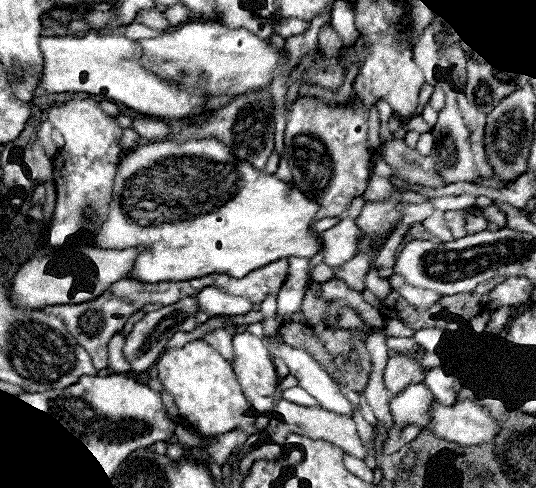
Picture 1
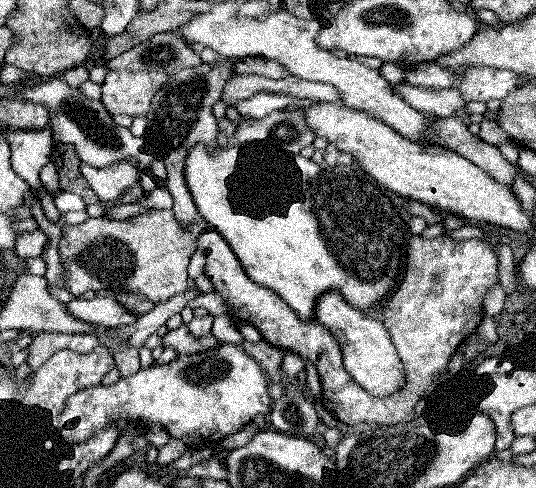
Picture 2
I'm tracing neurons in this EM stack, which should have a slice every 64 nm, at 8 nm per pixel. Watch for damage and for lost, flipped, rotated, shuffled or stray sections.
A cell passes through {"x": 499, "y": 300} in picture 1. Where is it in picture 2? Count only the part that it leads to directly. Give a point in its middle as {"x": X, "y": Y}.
{"x": 20, "y": 114}

